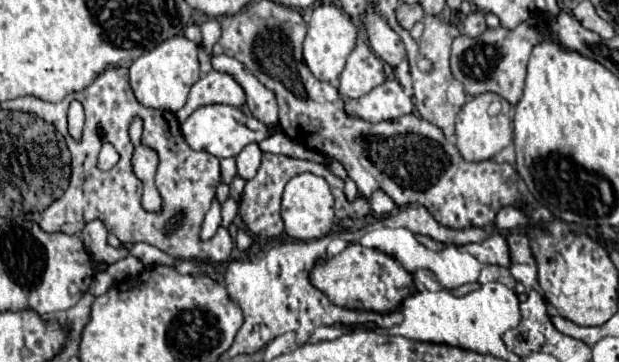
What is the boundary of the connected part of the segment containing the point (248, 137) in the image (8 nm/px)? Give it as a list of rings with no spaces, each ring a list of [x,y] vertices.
[[[204,105],[198,107],[182,125],[182,135],[186,143],[196,151],[208,151],[210,155],[222,159],[222,157],[236,157],[244,145],[248,143],[260,143],[262,139],[274,135],[276,127],[266,127],[252,115],[244,115],[238,107],[230,105]]]

